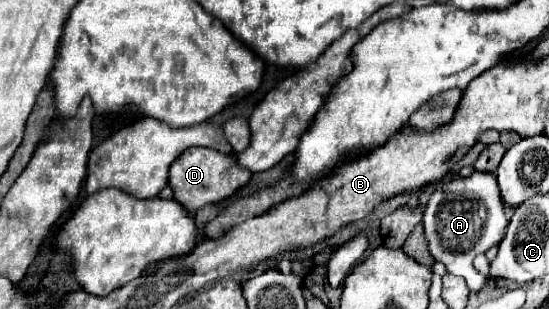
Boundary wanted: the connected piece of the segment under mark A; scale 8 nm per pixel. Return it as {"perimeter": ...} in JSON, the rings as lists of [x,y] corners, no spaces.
{"perimeter":[[[474,171],[470,177],[452,177],[450,183],[442,183],[430,197],[424,211],[424,229],[430,253],[440,261],[450,275],[464,277],[470,291],[478,291],[488,281],[486,275],[476,273],[472,261],[476,255],[486,253],[492,245],[498,245],[506,235],[506,213],[498,191],[496,177],[492,173]]]}

